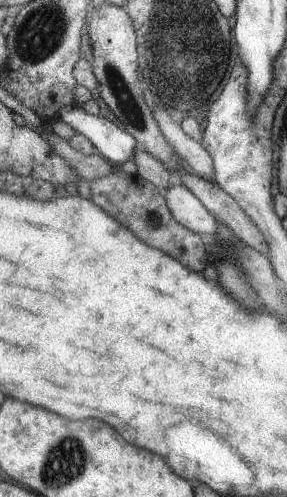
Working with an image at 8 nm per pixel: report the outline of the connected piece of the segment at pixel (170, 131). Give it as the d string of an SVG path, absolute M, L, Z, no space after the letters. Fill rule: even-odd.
M158 103L153 111L153 117L158 123L162 134L169 142L169 145L175 150L175 153L188 162L188 167L197 173L208 183L215 183L214 163L210 153L198 143L191 139L184 131L180 124L175 123L164 107Z

